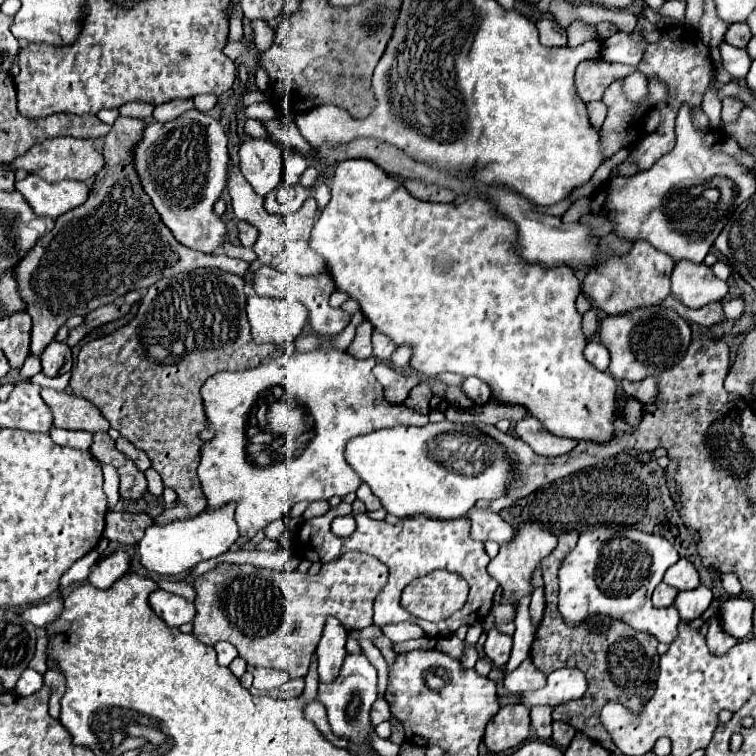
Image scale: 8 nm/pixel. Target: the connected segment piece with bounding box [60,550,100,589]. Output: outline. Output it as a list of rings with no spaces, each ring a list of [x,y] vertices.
[[[96,550],[78,559],[60,579],[60,589],[72,584],[84,582],[88,579],[92,566],[99,560],[100,555]]]

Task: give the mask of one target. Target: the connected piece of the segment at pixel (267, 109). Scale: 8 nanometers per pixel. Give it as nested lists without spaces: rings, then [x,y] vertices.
[[[253,103],[249,107],[245,107],[245,117],[247,119],[261,119],[261,121],[267,121],[267,119],[273,119],[277,115],[275,107],[271,103]]]

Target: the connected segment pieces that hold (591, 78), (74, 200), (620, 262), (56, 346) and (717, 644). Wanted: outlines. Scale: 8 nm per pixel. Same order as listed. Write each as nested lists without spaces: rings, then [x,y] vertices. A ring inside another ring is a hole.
[[[583,61],[575,73],[575,89],[577,95],[589,103],[599,101],[603,91],[609,87],[611,81],[623,79],[633,73],[633,67],[621,63],[607,63],[607,61]]]
[[[27,175],[27,179],[17,181],[15,187],[37,215],[51,219],[57,219],[63,213],[79,207],[89,195],[87,185],[81,181],[69,179],[53,185],[37,175]]]
[[[635,241],[633,249],[627,255],[607,259],[597,267],[589,269],[583,281],[583,295],[595,301],[595,307],[605,311],[607,315],[621,315],[643,305],[657,305],[669,295],[671,289],[669,279],[673,267],[675,261],[669,259],[669,255],[653,249],[645,241]],[[665,277],[667,277],[667,293],[665,293]]]
[[[59,341],[49,343],[49,347],[45,347],[45,351],[41,353],[41,365],[47,377],[57,377],[71,371],[71,347]]]
[[[719,619],[711,621],[709,633],[707,633],[707,647],[713,655],[725,655],[733,645],[737,645],[737,639],[729,637],[727,633],[723,633],[723,629],[719,627]]]

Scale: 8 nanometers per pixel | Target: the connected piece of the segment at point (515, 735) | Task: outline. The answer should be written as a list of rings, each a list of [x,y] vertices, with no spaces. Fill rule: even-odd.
[[[523,703],[505,705],[489,719],[483,743],[495,753],[513,749],[529,737],[529,727],[529,709]]]

